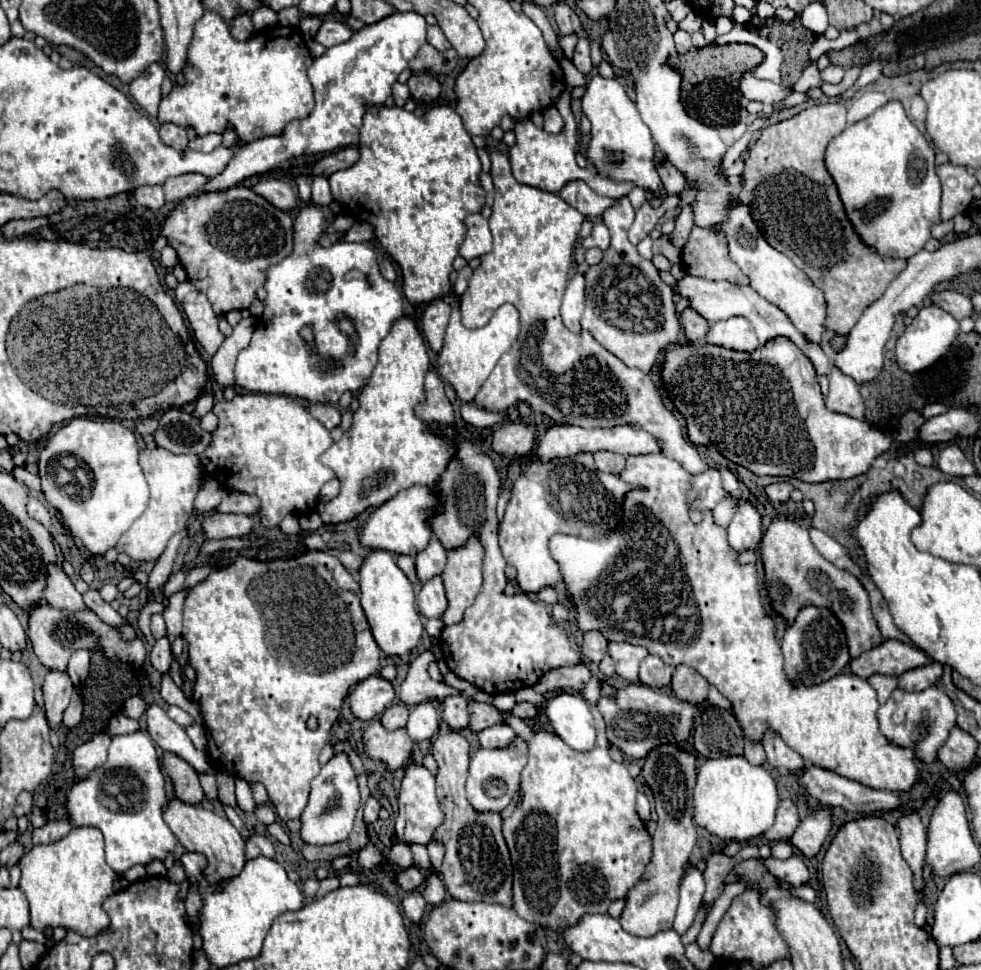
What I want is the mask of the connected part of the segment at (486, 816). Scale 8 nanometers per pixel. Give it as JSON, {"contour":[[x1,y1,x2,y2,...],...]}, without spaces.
{"contour":[[431,699,439,713,439,735,433,741,433,757,439,763,437,773,437,799,445,813,445,823,437,829,433,839,445,843,445,859,441,871,445,875,447,891,459,901,499,903,507,909,513,907,513,865,501,835,501,817,497,813,477,813,465,795,465,781,469,771,469,743,453,731,441,717,443,705]]}

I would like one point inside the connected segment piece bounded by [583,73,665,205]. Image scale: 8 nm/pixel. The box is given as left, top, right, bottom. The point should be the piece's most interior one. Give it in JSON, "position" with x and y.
{"position":[621,147]}

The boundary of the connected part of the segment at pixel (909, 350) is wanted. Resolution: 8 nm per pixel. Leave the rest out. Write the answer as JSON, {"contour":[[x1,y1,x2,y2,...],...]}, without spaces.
{"contour":[[929,305,929,307,921,307,921,311,917,313,917,317,913,319,913,323,905,329,905,333,897,339,897,345,895,345,895,357,897,357,897,363,903,371,907,373,917,373,917,371,923,371,927,369,929,365,933,365,949,347,951,343,955,341,959,333,959,323,955,317,951,317,947,311,935,307,935,305]]}

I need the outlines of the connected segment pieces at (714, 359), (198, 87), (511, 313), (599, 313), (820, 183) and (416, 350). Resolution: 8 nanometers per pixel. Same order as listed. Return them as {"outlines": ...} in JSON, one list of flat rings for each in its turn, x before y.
{"outlines":[[[787,337,771,339,751,353,723,349,709,343,675,345,665,351,661,383,667,395,675,399,675,409,683,415,693,445,713,447,723,457,743,465,755,475,795,477,807,483,849,479,867,473,873,459,891,447,889,433,867,421,833,413,823,405,813,363]],[[205,9,205,15,195,25,193,41,189,45,187,63,183,67,185,81,181,85,175,85,171,93,163,97,157,119,159,123,175,123,183,129,193,127,199,137,209,133,223,133,227,127,233,127,239,141,243,143,281,135,287,123,305,119,313,111,313,87,307,77,311,63,313,59,297,29,273,25,253,33,245,41,239,41,231,37,229,23,219,13]],[[510,303,499,307,489,323,481,329,463,327,459,307,453,307,451,319,449,319,449,325,445,331,443,349,441,349,439,359,437,359,437,371,455,389,455,393,461,401,471,403,475,399,477,391,487,381,487,377,491,375,499,357,511,349,517,335,519,335,519,313]],[[627,197,619,199,613,209,603,213,603,223,611,233,611,247,605,251,603,261,589,267,585,273,587,301,581,327,627,367,637,367,643,373,649,373,663,357,665,347,675,343,681,331,673,305,673,293,671,287,661,281,655,265,645,261,637,253,637,247,633,247,627,239,627,229,631,227,631,203]],[[843,103,813,105,787,121,765,127,757,143,749,149,749,155,745,159,745,171,743,171,743,187,739,197,735,199,737,203,749,207,749,213,755,225,759,227,761,235,765,237,765,241,777,251,791,257,791,261,801,271,805,271,807,277,823,291,825,301,829,305,825,325,827,329,839,335,847,335,853,329,853,325,859,321,865,307,877,301,877,297,885,293,889,283,905,269,903,259,883,259,873,249,861,243,861,239,853,231,843,211,843,203,837,195,837,187,825,169,825,163,823,163,825,147,845,127,847,123,845,123]],[[401,317,381,341,379,363,373,369,369,383,359,393,359,409,353,413,353,425,343,437,333,443,321,463,335,469,341,481,341,493,317,505,323,523,347,523,363,513,369,505,377,507,413,485,431,485,445,471,455,449,439,435,427,433,423,421,413,413,413,407,425,399,423,379,429,369,425,341,413,317]]]}

